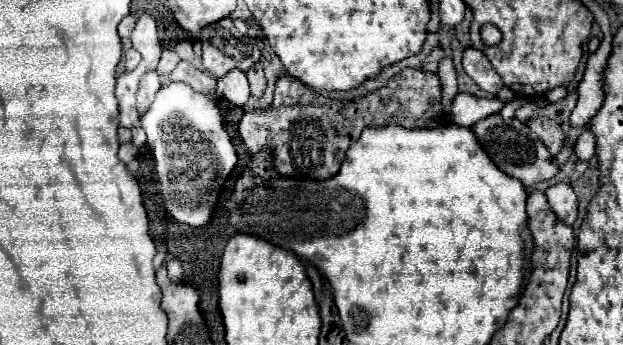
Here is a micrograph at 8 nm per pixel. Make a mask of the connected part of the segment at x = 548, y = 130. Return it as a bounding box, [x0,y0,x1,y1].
[540,118,566,156]

